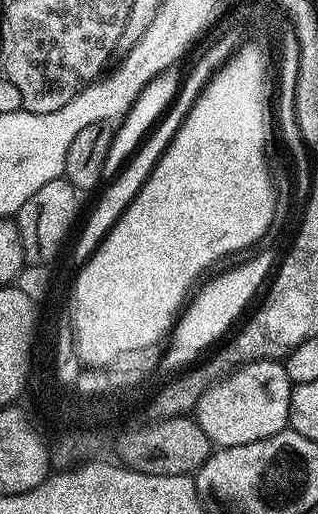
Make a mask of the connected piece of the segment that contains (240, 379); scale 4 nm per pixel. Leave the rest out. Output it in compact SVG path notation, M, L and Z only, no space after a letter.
M279 360L252 361L211 385L196 400L194 420L216 447L245 445L289 428L288 412L294 386Z

